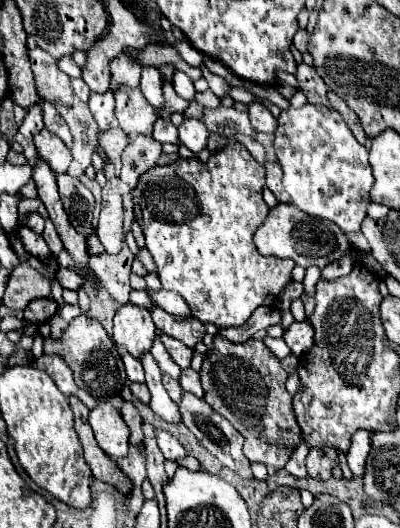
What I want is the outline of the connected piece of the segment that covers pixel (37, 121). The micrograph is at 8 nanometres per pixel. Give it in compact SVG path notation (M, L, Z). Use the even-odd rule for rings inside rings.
M34 104L34 108L30 108L30 110L26 112L26 118L24 118L22 126L20 126L20 132L22 132L22 136L32 138L32 136L34 136L36 132L40 132L42 128L44 128L42 108L40 108L38 104Z

